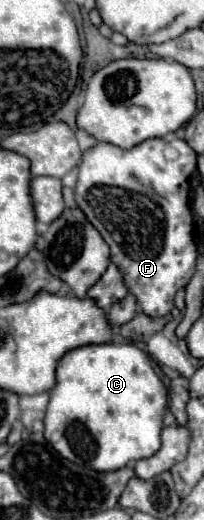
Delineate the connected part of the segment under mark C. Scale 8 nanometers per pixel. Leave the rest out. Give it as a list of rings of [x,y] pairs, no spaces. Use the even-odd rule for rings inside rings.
[[[133,343],[83,345],[67,351],[57,363],[57,385],[49,395],[51,399],[45,411],[45,439],[61,457],[75,465],[93,471],[117,471],[133,461],[151,457],[161,447],[168,391],[151,367],[151,359]]]

